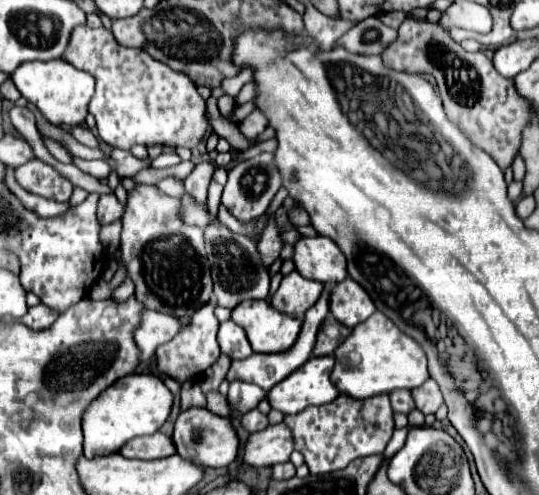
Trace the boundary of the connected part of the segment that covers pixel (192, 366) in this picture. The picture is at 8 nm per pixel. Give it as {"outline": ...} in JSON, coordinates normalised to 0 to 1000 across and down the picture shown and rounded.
{"outline":[[[388,608],[384,616],[377,616],[377,624],[369,624],[362,632],[362,640],[354,640],[351,657],[328,681],[321,681],[314,693],[295,697],[295,705],[288,705],[291,749],[299,758],[321,762],[332,774],[343,774],[343,770],[373,758],[406,721],[406,713],[401,713],[401,703],[406,699],[403,691],[404,665],[406,648],[399,644],[399,636],[395,636],[395,612]]]}

